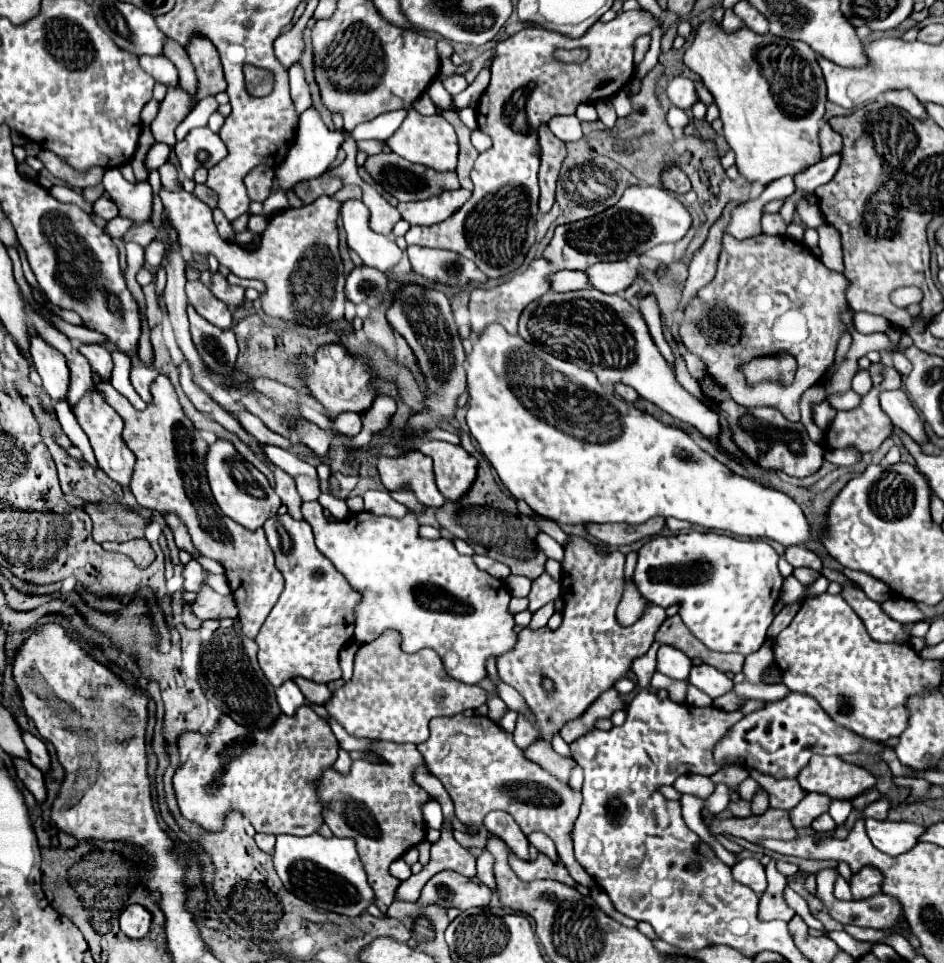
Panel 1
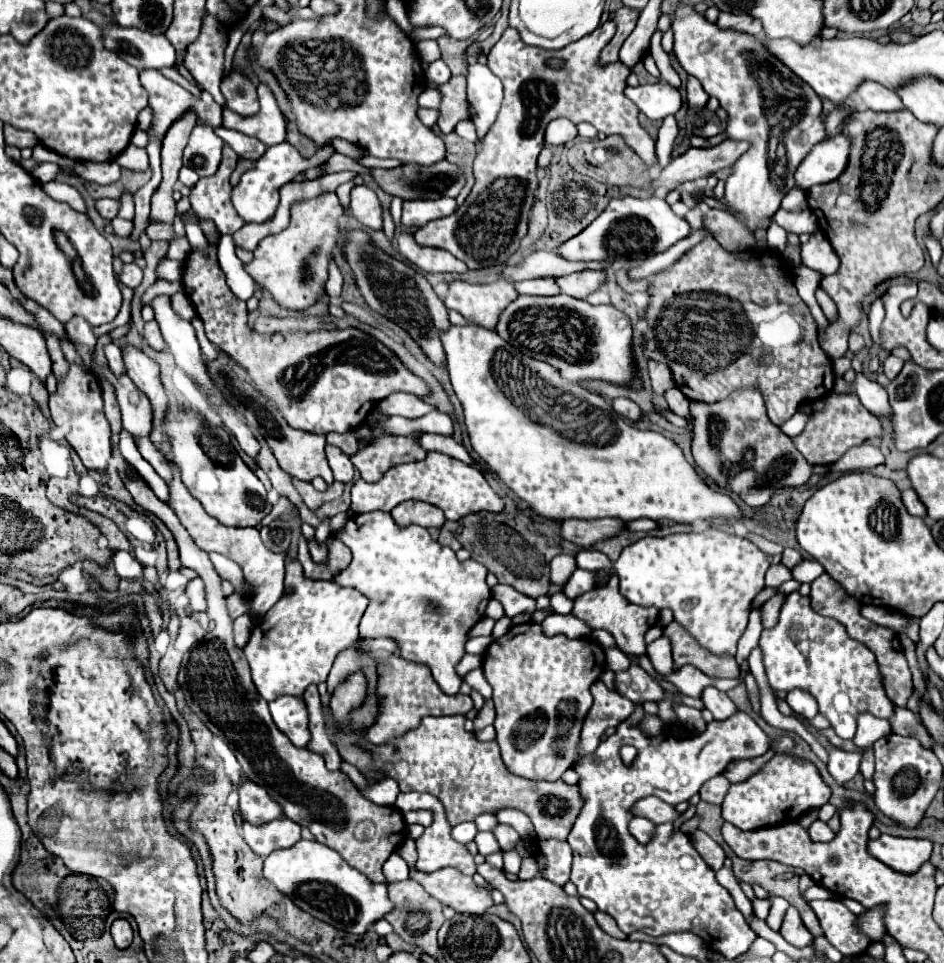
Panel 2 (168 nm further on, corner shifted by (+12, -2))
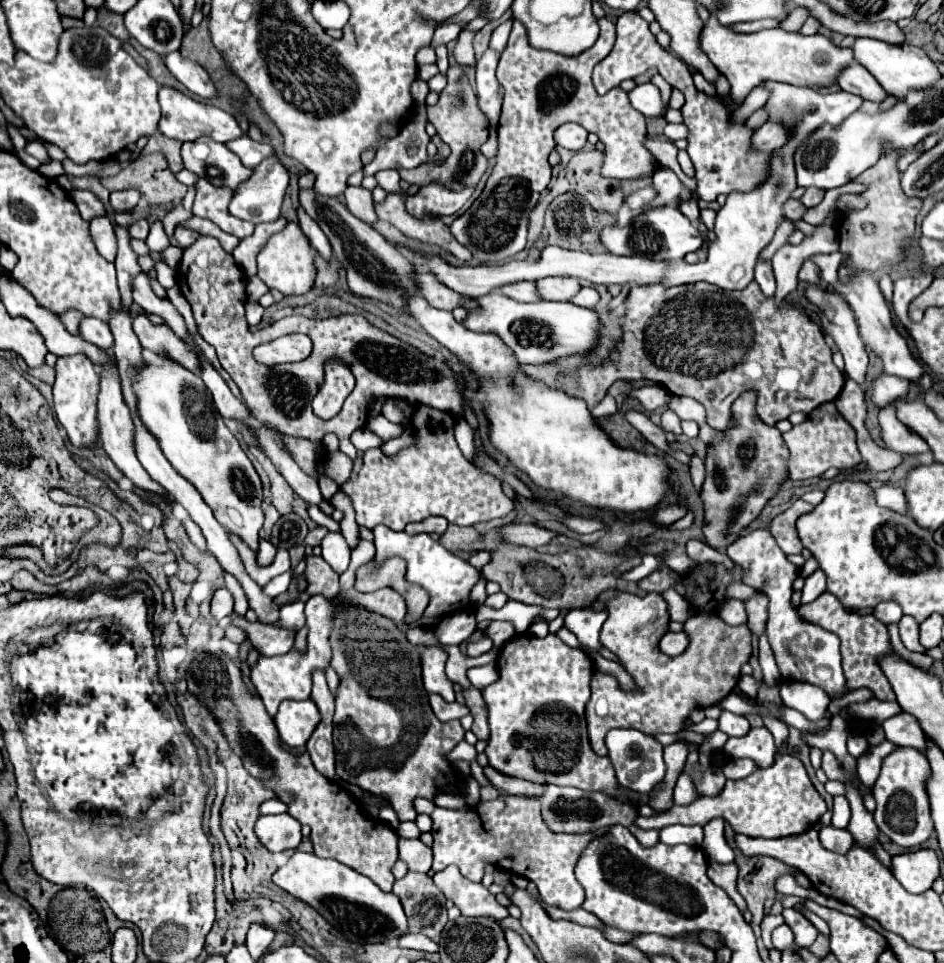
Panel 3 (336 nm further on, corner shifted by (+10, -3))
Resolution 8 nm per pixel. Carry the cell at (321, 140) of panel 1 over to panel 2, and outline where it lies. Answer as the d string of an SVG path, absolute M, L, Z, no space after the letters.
M222 235L220 243L218 243L218 261L222 271L226 273L226 283L230 287L230 291L242 299L248 301L254 295L256 283L254 279L246 273L244 263L236 257L234 245L232 245L232 237L230 235Z

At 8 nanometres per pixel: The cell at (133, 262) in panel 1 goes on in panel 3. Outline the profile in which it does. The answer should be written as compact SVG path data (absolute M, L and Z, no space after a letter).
M166 84L160 86L160 90L158 90L158 102L162 106L162 118L158 122L158 132L162 132L168 138L186 142L186 140L196 140L200 136L208 136L214 142L228 142L232 138L242 136L242 128L238 126L238 122L234 120L232 114L224 112L218 106L198 102L198 100L186 96L184 92L180 92L174 86L166 86Z

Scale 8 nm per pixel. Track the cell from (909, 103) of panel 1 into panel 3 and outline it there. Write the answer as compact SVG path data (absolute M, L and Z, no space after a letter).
M850 64L848 68L844 68L838 76L838 86L844 92L850 94L858 94L864 100L872 100L872 102L884 102L886 100L886 92L882 90L882 86L874 80L872 74L868 74L868 70L860 64Z

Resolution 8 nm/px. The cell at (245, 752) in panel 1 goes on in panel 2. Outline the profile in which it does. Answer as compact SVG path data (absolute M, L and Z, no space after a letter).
M244 781L238 787L240 793L240 811L244 813L244 817L252 823L268 823L282 813L280 805L276 805L276 801L272 801L266 793L266 789L260 789L256 783L252 781Z

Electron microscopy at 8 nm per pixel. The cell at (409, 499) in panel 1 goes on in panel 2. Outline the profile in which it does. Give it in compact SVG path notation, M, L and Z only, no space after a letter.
M428 453L424 461L416 463L404 463L388 469L384 477L376 483L368 483L364 479L356 479L352 485L352 505L350 511L354 515L360 513L370 513L370 511L386 511L390 513L396 505L404 501L424 501L430 503L438 509L444 511L448 521L460 521L462 517L478 511L490 511L490 513L500 513L504 511L504 501L492 491L484 475L450 457L444 453Z

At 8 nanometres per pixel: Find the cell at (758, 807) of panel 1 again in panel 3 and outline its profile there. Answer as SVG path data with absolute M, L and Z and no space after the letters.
M731 693L721 701L722 707L734 714L746 716L748 714L759 714L764 726L774 736L776 744L776 759L772 766L760 768L748 778L742 780L728 780L724 790L718 796L700 796L690 806L672 806L668 812L658 816L638 816L634 820L640 828L664 828L670 824L700 824L704 826L712 818L724 818L734 832L746 834L752 838L782 838L788 834L800 834L812 828L820 816L828 810L824 798L816 792L814 784L808 778L808 772L800 758L794 758L790 754L779 753L779 747L787 740L789 735L788 726L779 719L762 716L759 711L745 703L736 694Z

